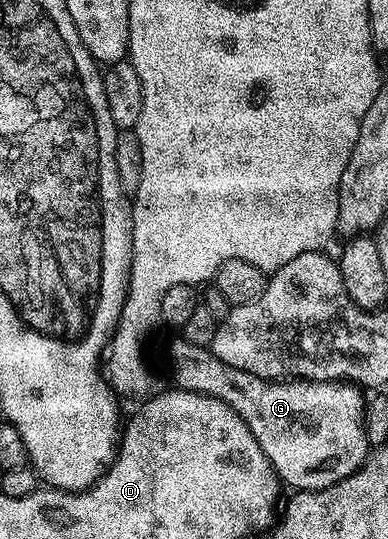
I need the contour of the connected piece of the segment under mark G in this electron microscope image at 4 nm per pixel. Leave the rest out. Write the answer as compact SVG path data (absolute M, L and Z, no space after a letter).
M177 340L169 348L172 357L172 378L181 390L196 390L200 394L209 394L212 398L221 398L239 412L244 422L258 440L262 452L275 468L276 475L285 487L293 486L293 491L321 490L327 486L346 480L355 470L359 470L368 459L370 443L368 433L364 430L364 413L366 398L363 398L361 387L347 381L309 382L307 380L269 380L259 378L250 372L230 368L222 364L207 346L190 344Z

